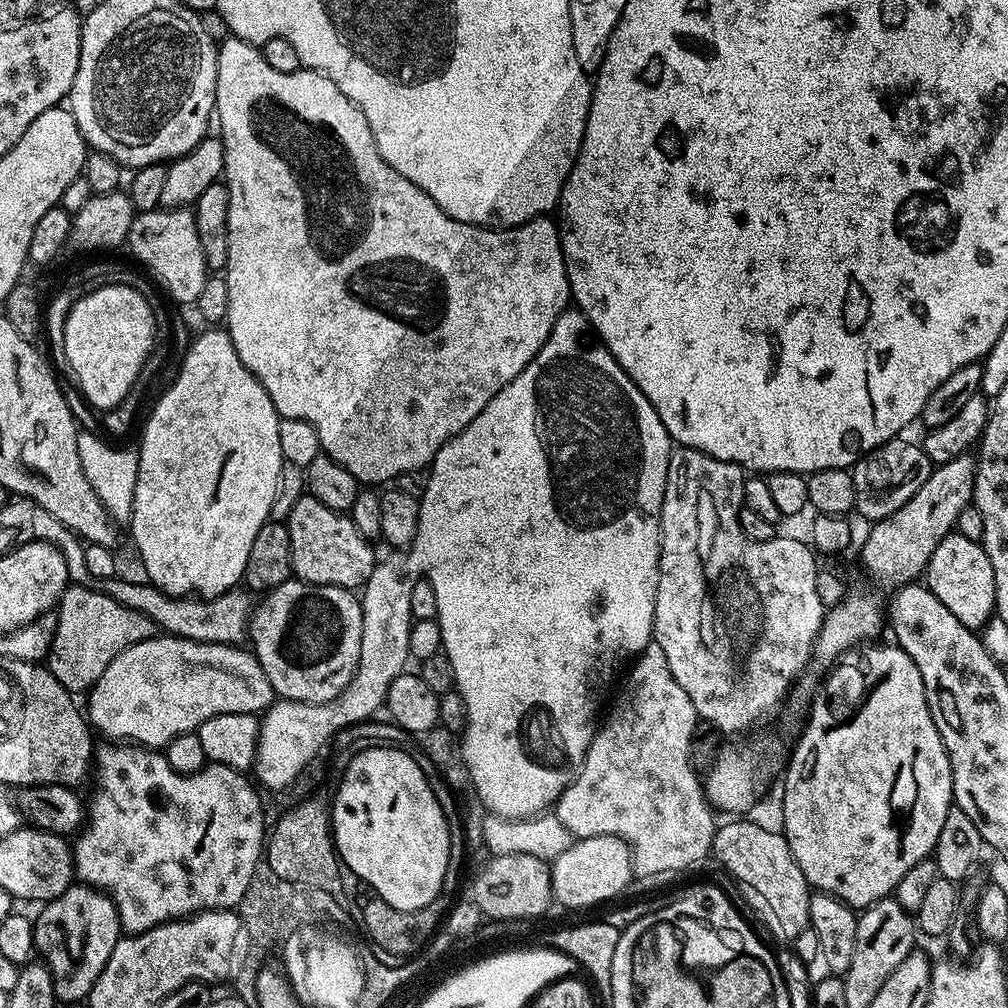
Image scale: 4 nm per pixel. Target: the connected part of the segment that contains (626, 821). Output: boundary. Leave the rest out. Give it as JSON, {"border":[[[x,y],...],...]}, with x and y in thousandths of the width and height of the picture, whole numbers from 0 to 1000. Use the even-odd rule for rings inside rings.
{"border":[[[650,637],[639,644],[637,650],[626,660],[627,668],[623,671],[624,683],[611,694],[611,699],[607,702],[607,707],[603,711],[598,711],[597,717],[591,723],[591,731],[585,738],[585,744],[579,751],[575,762],[575,770],[568,769],[560,787],[550,799],[550,809],[558,815],[568,830],[578,831],[580,829],[616,829],[627,842],[627,864],[632,870],[635,869],[655,869],[658,865],[675,865],[678,861],[683,861],[686,857],[690,857],[699,848],[705,846],[706,833],[710,830],[712,813],[709,813],[708,803],[702,797],[699,779],[690,771],[690,766],[687,763],[687,729],[690,726],[692,711],[688,704],[688,696],[685,696],[685,688],[673,681],[669,669],[665,667],[665,657],[661,657],[661,649],[657,641]]]}

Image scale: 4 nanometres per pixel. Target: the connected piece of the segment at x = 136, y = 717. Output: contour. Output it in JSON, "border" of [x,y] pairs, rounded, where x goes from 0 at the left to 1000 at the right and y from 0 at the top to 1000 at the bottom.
{"border":[[[156,629],[137,637],[133,641],[129,641],[125,645],[121,645],[121,649],[117,649],[117,653],[113,653],[113,657],[109,657],[105,661],[105,665],[101,667],[101,672],[93,679],[88,686],[87,702],[85,698],[85,708],[94,724],[98,724],[105,728],[104,730],[111,736],[130,736],[136,740],[142,740],[152,744],[163,744],[170,734],[177,732],[186,726],[194,726],[199,720],[200,716],[204,716],[208,712],[212,712],[216,708],[258,708],[265,704],[272,697],[272,688],[268,681],[268,673],[264,673],[264,665],[260,665],[260,661],[254,655],[253,650],[249,646],[243,645],[238,641],[231,641],[228,639],[206,639],[204,636],[187,635],[185,632],[177,632],[166,629]]]}

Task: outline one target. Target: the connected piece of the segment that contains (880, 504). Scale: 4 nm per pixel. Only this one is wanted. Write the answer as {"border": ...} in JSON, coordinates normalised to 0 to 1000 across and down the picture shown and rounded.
{"border":[[[897,436],[880,437],[866,448],[853,453],[844,465],[849,483],[848,507],[854,508],[861,518],[877,516],[895,502],[899,502],[899,498],[903,498],[903,494],[907,494],[907,490],[915,486],[915,481],[919,479],[919,468],[926,466],[926,460],[919,460],[921,451],[917,449],[916,443],[912,439],[904,440]]]}

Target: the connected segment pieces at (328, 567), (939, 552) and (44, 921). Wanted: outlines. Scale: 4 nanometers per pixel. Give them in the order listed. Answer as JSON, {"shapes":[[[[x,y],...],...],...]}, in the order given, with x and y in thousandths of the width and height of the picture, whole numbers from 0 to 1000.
{"shapes":[[[[300,491],[287,510],[285,517],[290,547],[290,566],[293,574],[306,579],[333,579],[336,583],[353,585],[360,581],[375,559],[375,552],[369,549],[370,541],[351,522],[348,511],[338,510],[319,502],[312,493]]],[[[943,527],[931,538],[919,564],[921,583],[954,617],[954,621],[965,625],[975,624],[988,607],[988,578],[986,562],[978,550],[975,539],[964,536],[955,528]]],[[[72,876],[61,889],[47,894],[42,909],[34,916],[35,943],[44,947],[43,955],[52,964],[57,993],[86,993],[97,966],[101,966],[113,938],[121,932],[119,908],[110,888],[90,877]]]]}

